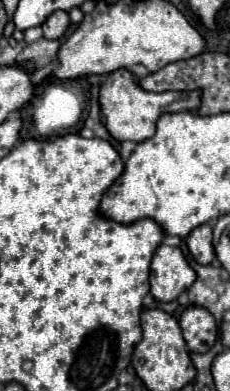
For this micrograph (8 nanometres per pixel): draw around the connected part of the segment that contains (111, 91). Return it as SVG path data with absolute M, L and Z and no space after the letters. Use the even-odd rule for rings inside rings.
M117 69L117 71L113 71L113 73L107 77L107 81L101 85L101 89L99 89L99 105L101 105L101 115L105 117L105 127L107 127L107 131L109 131L111 137L117 139L117 141L133 141L133 143L141 143L141 141L153 137L153 133L155 133L155 123L157 123L157 119L159 119L163 113L177 113L177 111L193 111L193 109L197 109L197 107L199 107L199 97L201 97L199 91L193 91L193 93L189 91L189 93L185 93L185 97L183 97L181 91L165 91L165 93L143 91L143 89L137 85L137 79L135 79L127 69Z

